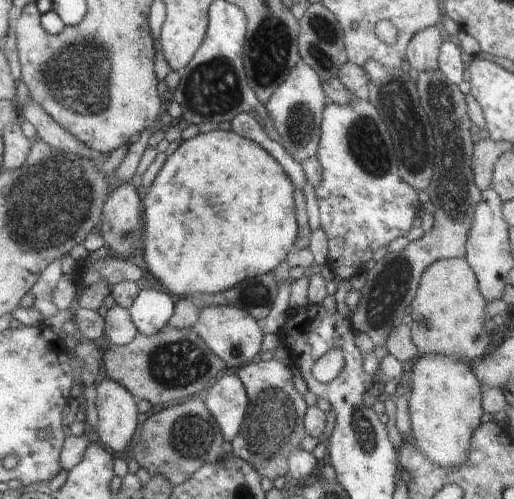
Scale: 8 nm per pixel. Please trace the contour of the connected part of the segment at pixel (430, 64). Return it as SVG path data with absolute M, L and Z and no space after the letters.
M440 26L427 27L412 35L406 53L410 67L415 68L418 73L438 69L439 47L442 42Z

